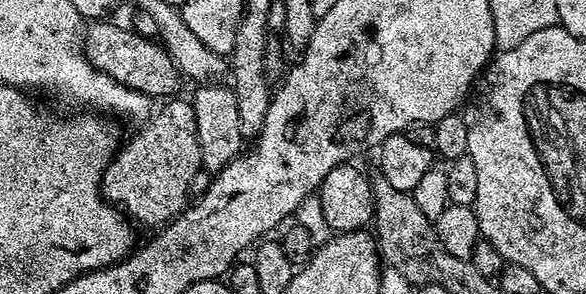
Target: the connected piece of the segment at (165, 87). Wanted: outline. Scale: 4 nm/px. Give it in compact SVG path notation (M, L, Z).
M111 20L92 21L82 35L81 47L89 64L105 72L105 76L109 76L117 84L146 94L152 100L163 100L174 95L174 90L178 88L179 82L181 83L181 75L162 45L158 41L136 34L130 28L122 30L107 21Z

